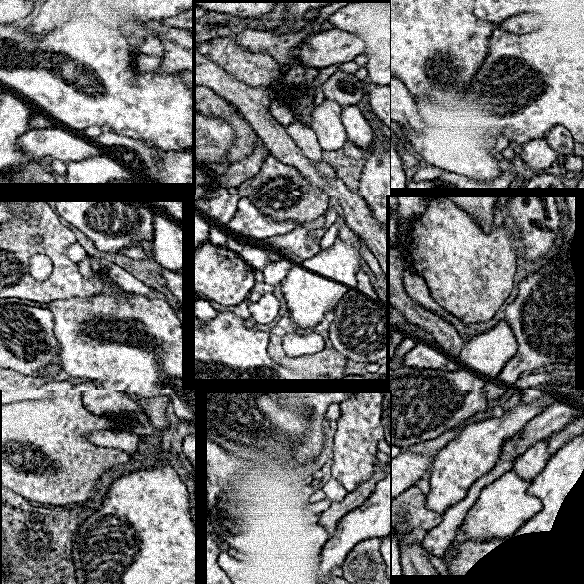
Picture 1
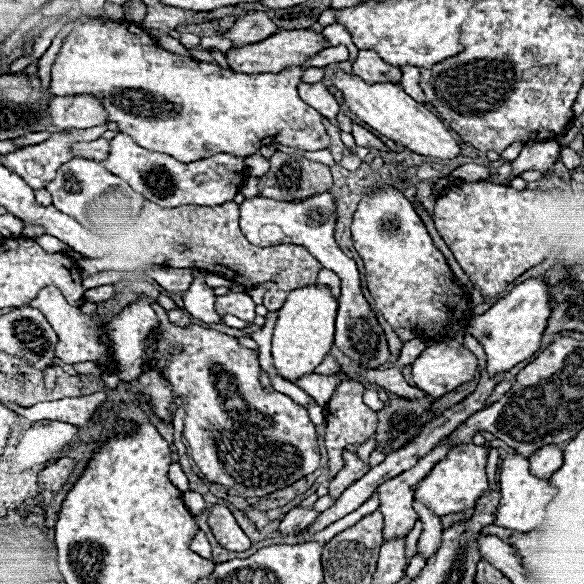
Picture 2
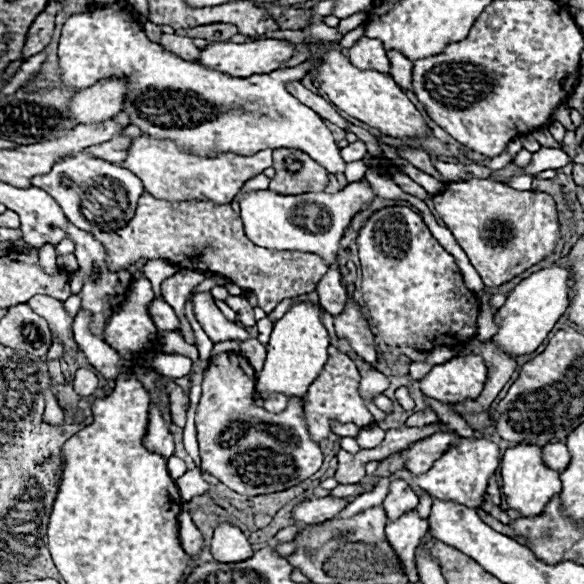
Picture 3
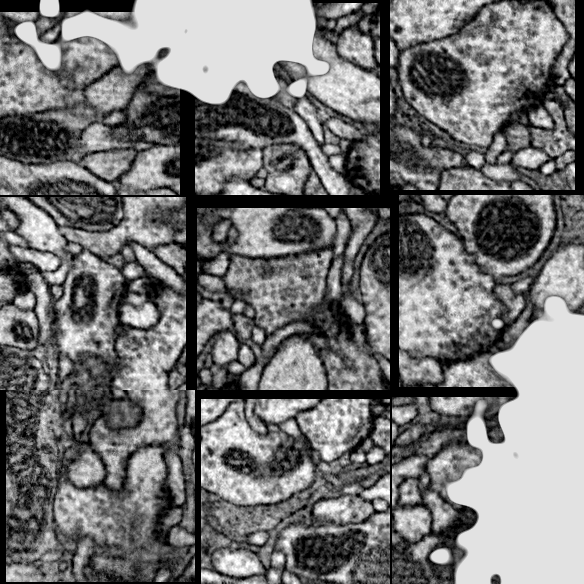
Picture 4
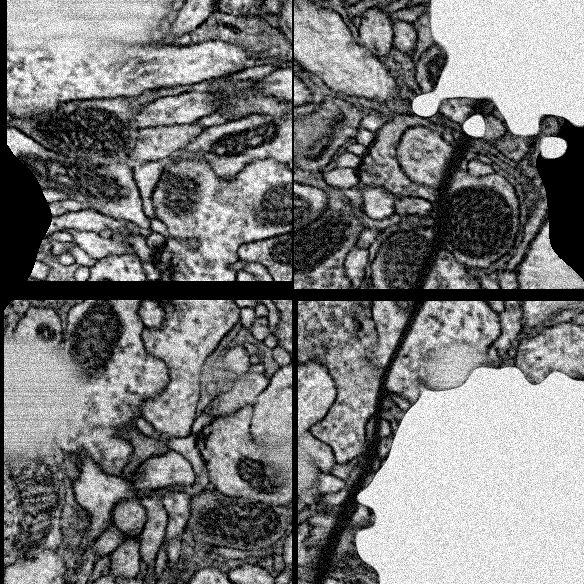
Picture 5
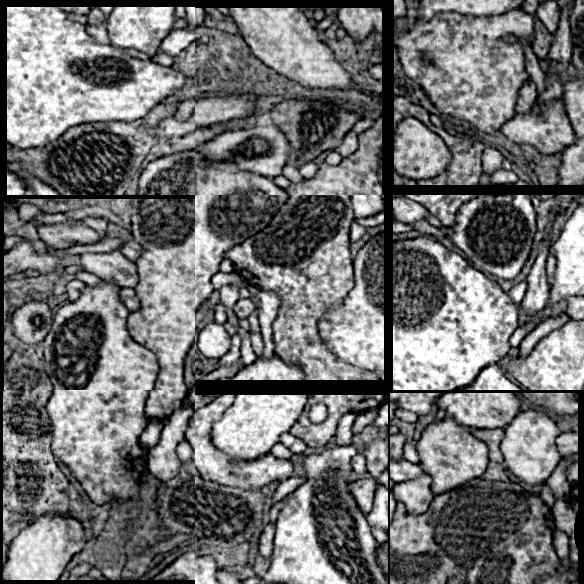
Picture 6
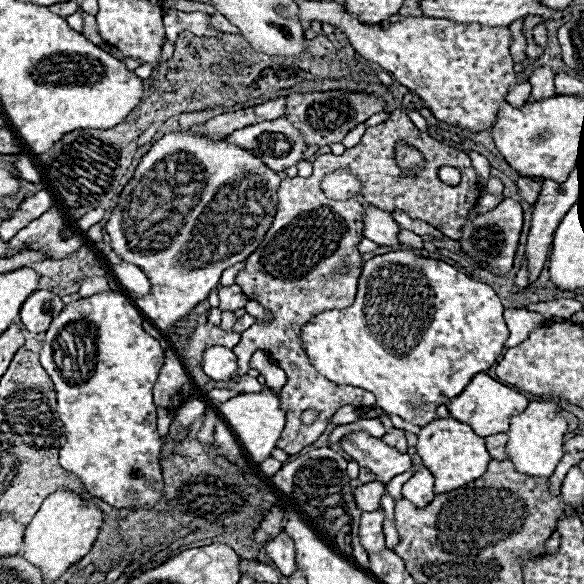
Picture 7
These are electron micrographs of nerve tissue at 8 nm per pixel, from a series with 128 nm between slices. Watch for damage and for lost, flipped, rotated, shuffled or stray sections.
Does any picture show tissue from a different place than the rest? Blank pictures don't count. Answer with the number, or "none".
none

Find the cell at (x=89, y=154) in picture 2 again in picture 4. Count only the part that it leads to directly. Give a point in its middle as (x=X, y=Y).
(x=110, y=166)

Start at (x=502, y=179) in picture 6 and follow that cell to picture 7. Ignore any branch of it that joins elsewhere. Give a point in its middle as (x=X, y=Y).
(x=488, y=201)

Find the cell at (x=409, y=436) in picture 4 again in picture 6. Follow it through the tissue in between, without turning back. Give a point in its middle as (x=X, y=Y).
(x=379, y=453)

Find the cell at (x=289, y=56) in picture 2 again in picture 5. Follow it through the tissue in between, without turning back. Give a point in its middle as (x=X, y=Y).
(x=28, y=53)

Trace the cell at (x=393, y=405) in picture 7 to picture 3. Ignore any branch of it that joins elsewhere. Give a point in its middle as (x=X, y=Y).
(x=417, y=295)

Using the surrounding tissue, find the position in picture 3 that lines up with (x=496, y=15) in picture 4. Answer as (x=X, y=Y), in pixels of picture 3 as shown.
(x=505, y=21)

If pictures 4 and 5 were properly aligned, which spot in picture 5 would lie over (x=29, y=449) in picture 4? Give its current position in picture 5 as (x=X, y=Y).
(x=36, y=462)

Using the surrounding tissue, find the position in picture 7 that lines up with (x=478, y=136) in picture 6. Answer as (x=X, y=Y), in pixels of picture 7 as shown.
(x=470, y=149)

